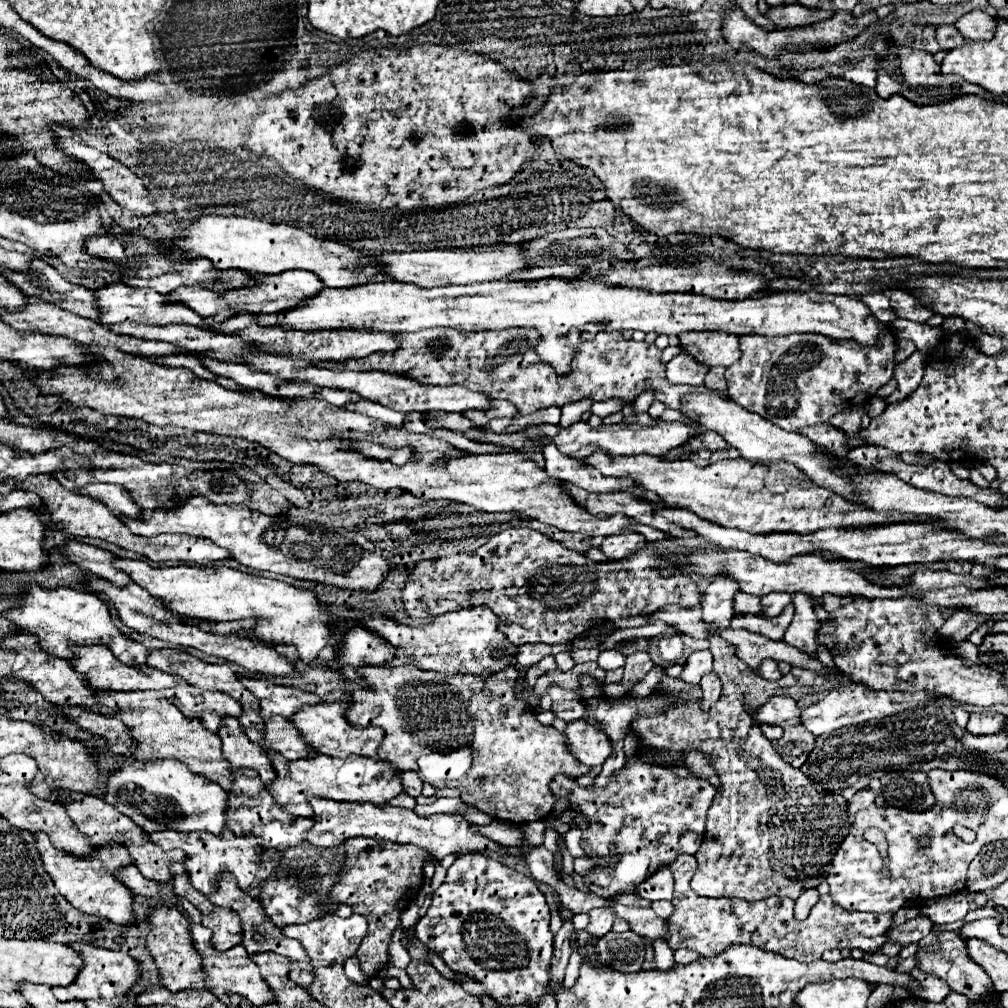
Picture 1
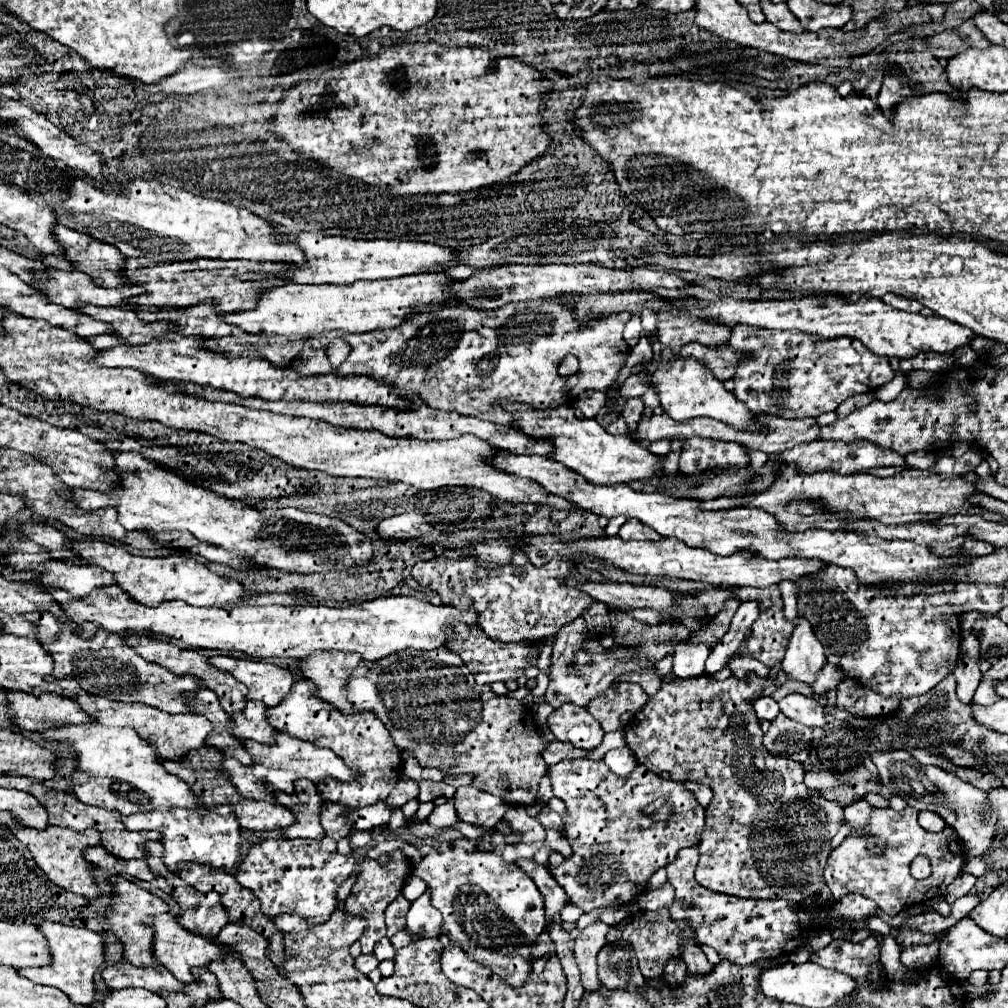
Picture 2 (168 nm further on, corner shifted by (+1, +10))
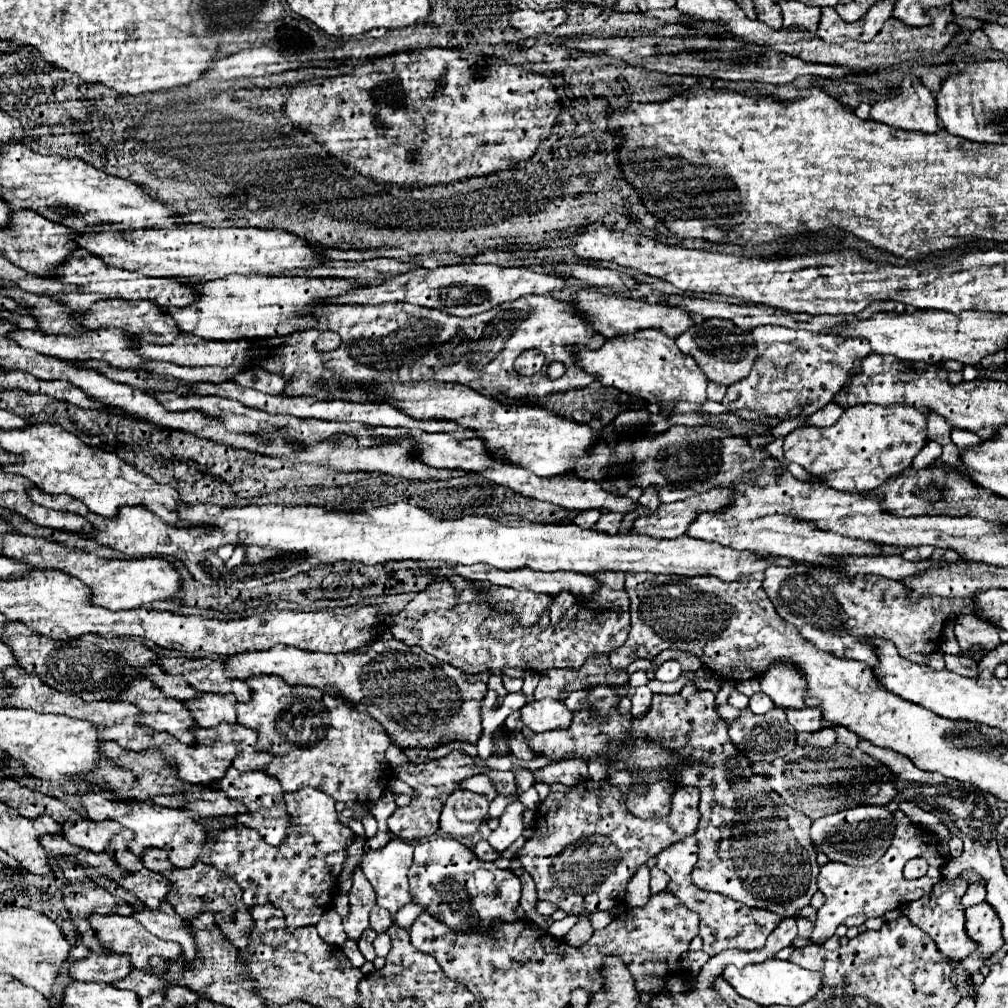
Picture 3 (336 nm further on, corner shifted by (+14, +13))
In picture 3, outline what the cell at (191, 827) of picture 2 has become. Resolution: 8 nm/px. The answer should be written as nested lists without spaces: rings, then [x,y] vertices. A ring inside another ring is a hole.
[[[96,795],[84,797],[82,805],[86,807],[88,819],[92,819],[92,821],[104,821],[104,819],[120,821],[124,827],[134,831],[134,841],[128,843],[128,849],[138,857],[142,857],[152,847],[160,847],[160,849],[168,851],[170,861],[176,867],[192,867],[196,861],[200,861],[200,853],[202,853],[202,847],[208,839],[208,833],[206,833],[202,821],[192,819],[188,815],[188,809],[184,809],[184,807],[170,809],[170,807],[162,807],[162,805],[154,805],[154,803],[110,801],[110,799],[100,799]]]

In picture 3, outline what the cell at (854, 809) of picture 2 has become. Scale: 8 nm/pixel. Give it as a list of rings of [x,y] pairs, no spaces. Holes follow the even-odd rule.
[[[866,805],[866,807],[854,807],[854,809],[838,811],[834,815],[826,815],[822,819],[814,821],[810,835],[812,835],[812,843],[814,843],[816,851],[826,853],[834,861],[842,861],[848,865],[874,865],[890,847],[890,841],[894,835],[894,821],[892,821],[890,811],[886,811],[882,807]],[[860,823],[872,825],[872,837],[844,837],[846,827],[856,829]]]

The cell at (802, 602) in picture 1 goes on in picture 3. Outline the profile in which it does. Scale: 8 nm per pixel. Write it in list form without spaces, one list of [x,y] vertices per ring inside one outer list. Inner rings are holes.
[[[772,663],[766,673],[760,677],[762,691],[772,697],[776,707],[792,707],[800,709],[804,707],[804,695],[806,695],[806,675],[794,667],[794,663]]]

